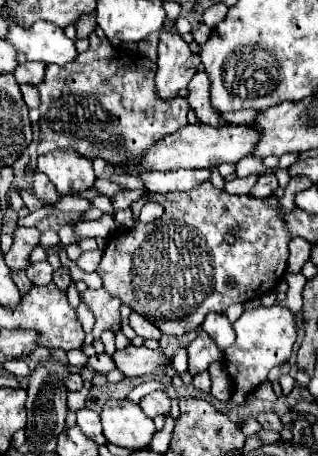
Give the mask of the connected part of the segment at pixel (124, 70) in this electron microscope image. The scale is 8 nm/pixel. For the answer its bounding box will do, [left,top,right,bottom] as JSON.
[38,38,222,194]

